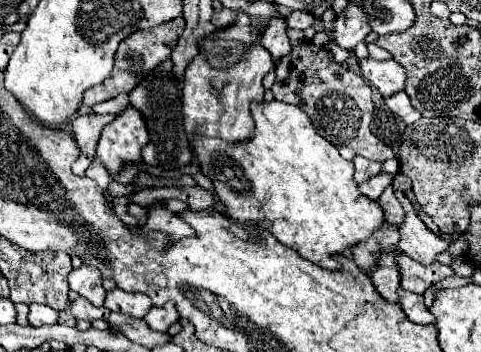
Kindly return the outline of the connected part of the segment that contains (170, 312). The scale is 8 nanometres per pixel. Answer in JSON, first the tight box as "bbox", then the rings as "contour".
{"bbox":[144,301,180,331],"contour":[[[168,301],[164,307],[152,307],[150,311],[148,311],[148,315],[144,317],[144,321],[152,327],[152,329],[156,329],[156,331],[168,331],[168,327],[172,325],[172,323],[176,323],[180,319],[180,315],[178,315],[178,311],[176,311],[176,305],[174,305],[174,301]]]}

